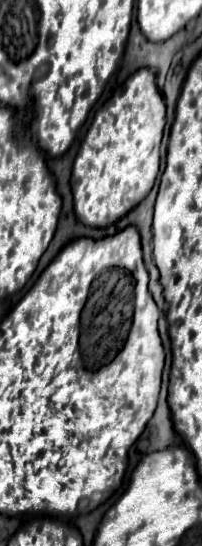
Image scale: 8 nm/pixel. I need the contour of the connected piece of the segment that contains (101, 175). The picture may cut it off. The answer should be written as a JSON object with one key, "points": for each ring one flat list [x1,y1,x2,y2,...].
{"points":[[139,69,121,91,95,113,79,147,71,189,75,213,81,223,109,227,137,207,153,189,159,171,159,145,165,129,165,101,149,69]]}

